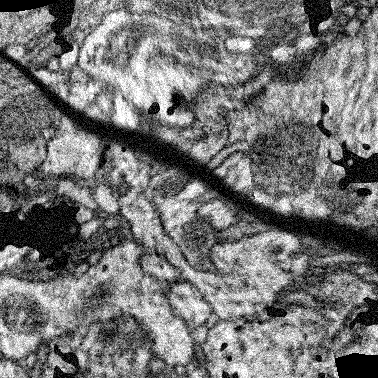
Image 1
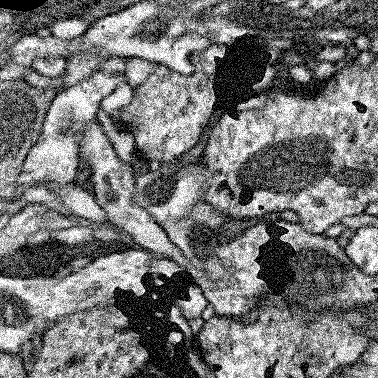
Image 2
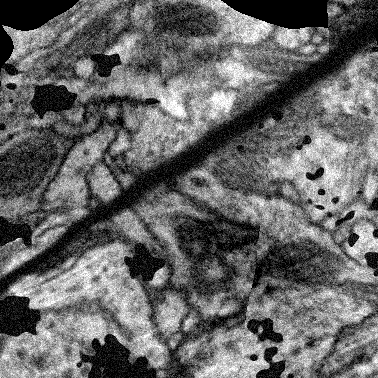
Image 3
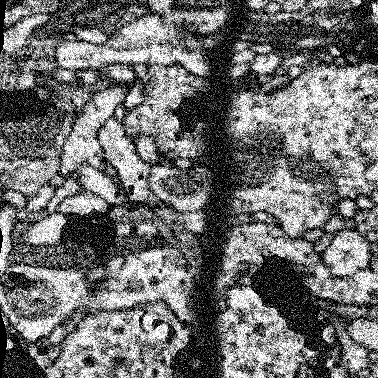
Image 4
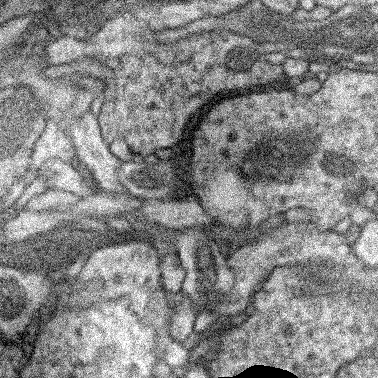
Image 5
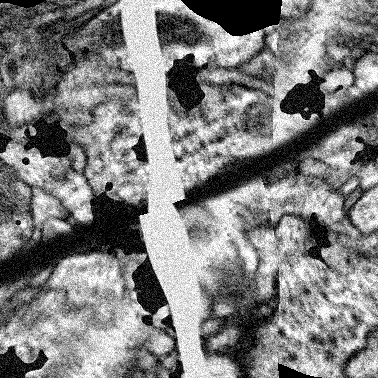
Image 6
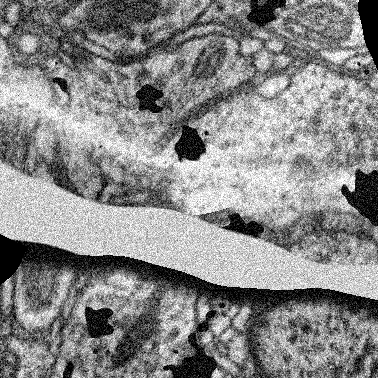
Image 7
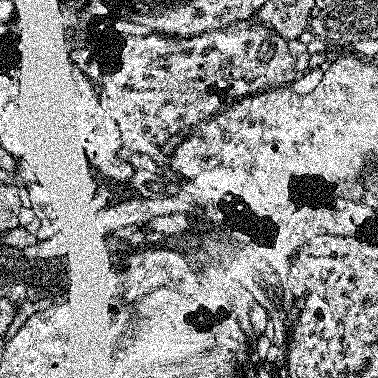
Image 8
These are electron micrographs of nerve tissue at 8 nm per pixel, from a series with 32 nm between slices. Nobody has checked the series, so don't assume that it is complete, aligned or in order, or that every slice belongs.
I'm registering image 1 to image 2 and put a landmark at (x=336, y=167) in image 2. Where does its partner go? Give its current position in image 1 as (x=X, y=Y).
(x=318, y=175)

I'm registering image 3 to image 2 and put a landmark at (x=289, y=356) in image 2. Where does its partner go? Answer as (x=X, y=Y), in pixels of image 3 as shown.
(x=287, y=318)

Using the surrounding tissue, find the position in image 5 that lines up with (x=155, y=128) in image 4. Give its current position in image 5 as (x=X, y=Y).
(x=128, y=125)

